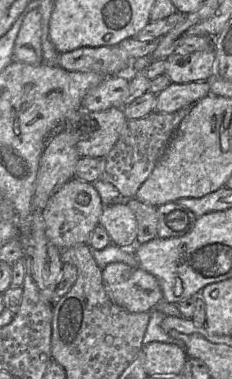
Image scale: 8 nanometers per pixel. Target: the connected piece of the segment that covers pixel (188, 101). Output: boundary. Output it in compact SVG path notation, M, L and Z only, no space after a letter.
M206 80L171 83L157 94L153 112L172 113L184 107L191 107L208 94L210 87Z

